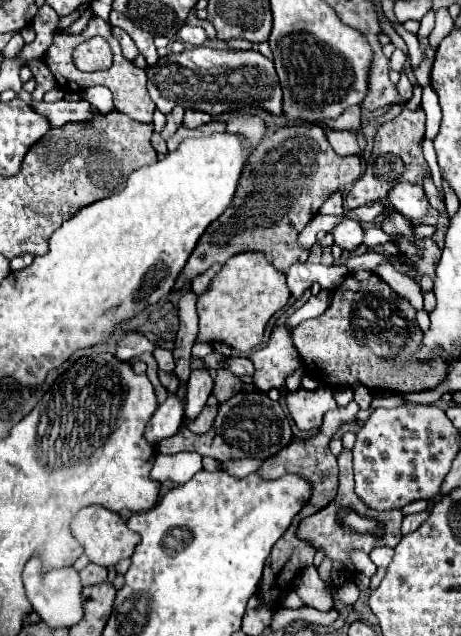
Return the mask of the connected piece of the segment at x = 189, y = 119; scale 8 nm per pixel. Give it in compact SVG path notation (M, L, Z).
M187 109L185 111L185 119L183 119L183 125L193 129L193 127L199 127L203 123L209 123L211 121L211 115L203 113L203 111L195 111L195 109Z

